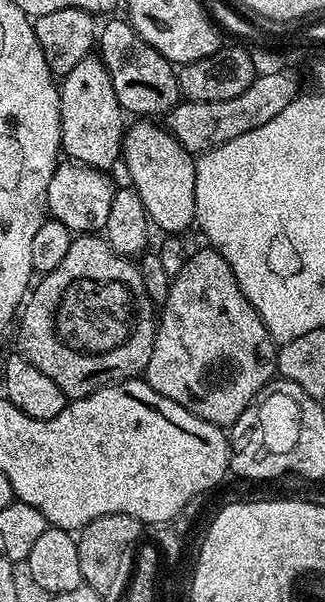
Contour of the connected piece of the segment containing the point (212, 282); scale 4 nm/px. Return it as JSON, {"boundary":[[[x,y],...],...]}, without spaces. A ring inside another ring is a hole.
{"boundary":[[[202,246],[185,261],[183,270],[172,277],[165,303],[160,305],[157,333],[151,350],[151,358],[143,373],[145,383],[152,386],[163,398],[179,402],[191,414],[212,424],[232,426],[261,395],[261,391],[274,379],[277,372],[277,350],[259,314],[247,302],[239,290],[231,266],[214,248]]]}

